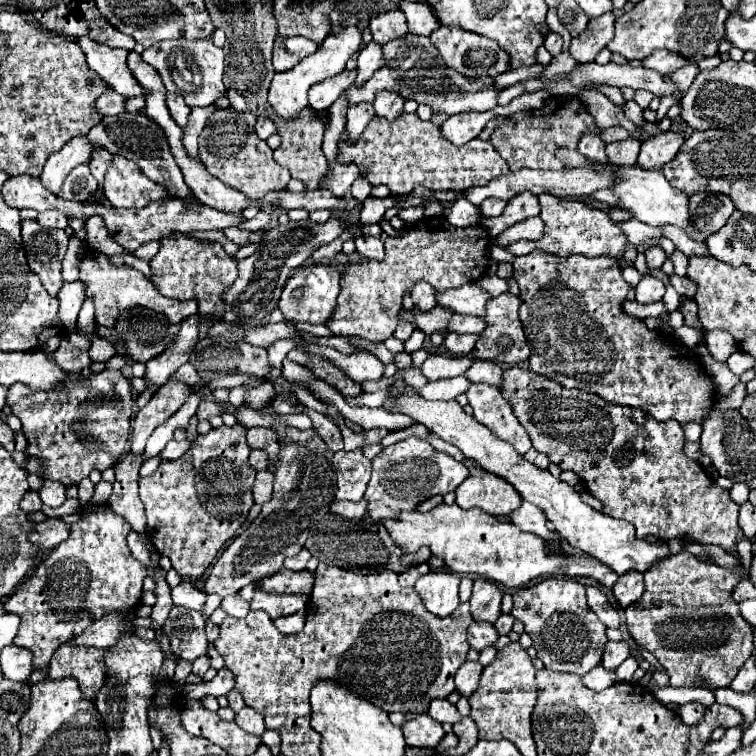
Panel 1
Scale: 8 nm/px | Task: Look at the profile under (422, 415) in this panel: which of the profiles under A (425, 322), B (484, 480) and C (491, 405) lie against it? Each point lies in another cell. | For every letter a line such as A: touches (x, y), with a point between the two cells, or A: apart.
A: apart
B: touches (505, 480)
C: touches (495, 435)

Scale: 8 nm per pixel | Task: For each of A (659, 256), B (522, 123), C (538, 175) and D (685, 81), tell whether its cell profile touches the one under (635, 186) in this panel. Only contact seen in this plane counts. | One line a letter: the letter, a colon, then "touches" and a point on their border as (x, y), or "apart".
A: apart
B: touches (558, 158)
C: touches (593, 170)
D: apart

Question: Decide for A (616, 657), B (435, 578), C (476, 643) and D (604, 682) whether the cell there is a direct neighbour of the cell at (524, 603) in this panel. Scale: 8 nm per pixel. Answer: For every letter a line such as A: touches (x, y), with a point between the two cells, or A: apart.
A: touches (603, 651)
B: apart
C: apart
D: touches (590, 670)

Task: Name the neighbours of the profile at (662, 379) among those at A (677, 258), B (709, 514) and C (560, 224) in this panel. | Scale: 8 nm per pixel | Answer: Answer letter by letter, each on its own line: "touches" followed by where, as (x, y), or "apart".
A: apart
B: touches (604, 398)
C: touches (569, 255)

